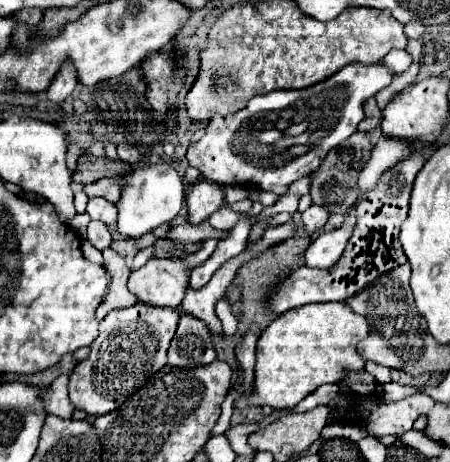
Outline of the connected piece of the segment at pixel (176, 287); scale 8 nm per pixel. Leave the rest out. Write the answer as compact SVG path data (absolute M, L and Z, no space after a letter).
M150 258L128 278L128 290L150 306L176 308L190 286L192 268L180 258Z

